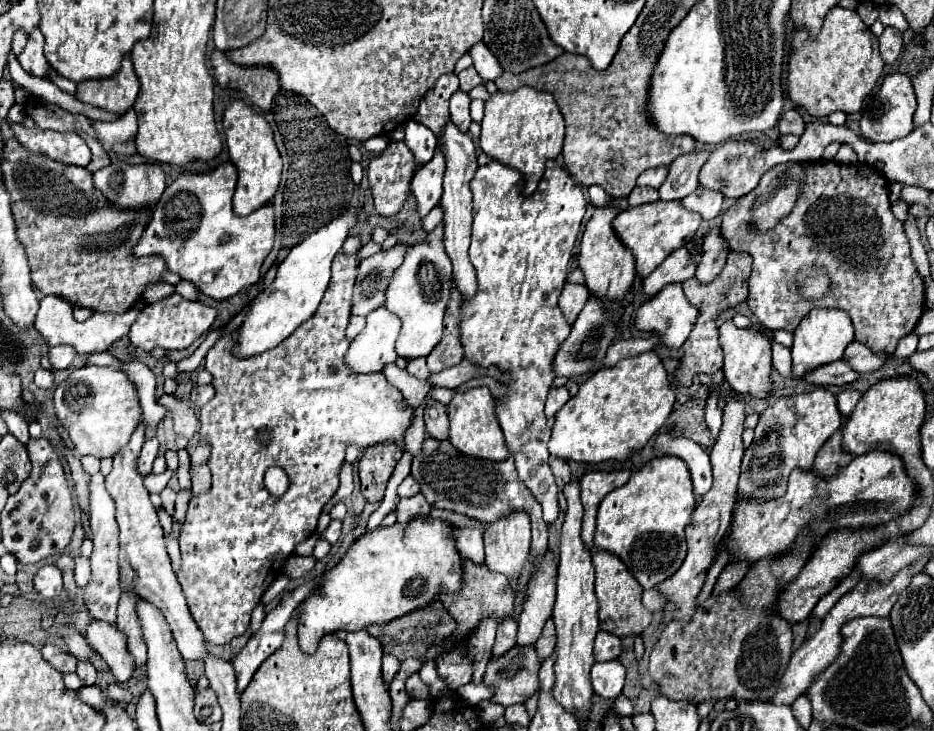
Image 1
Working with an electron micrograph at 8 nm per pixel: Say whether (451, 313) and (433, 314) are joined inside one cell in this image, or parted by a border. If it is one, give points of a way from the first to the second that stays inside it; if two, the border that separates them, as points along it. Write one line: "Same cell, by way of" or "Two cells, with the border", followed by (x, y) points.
Two cells, with the border (426, 358), (441, 340), (444, 331), (445, 309), (449, 302), (453, 281)

